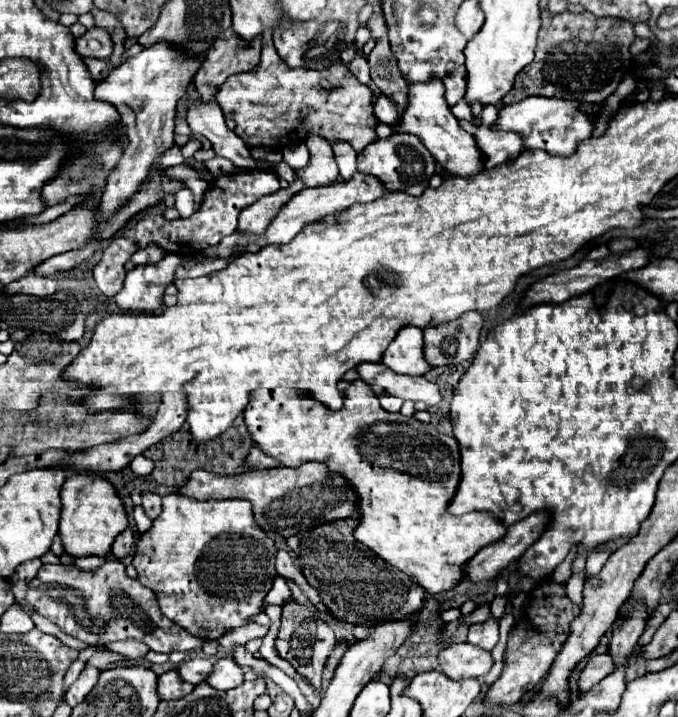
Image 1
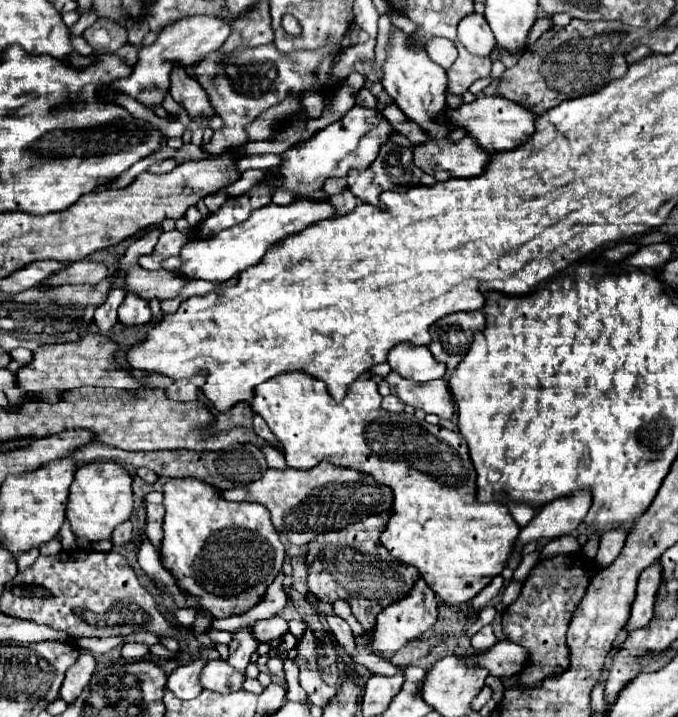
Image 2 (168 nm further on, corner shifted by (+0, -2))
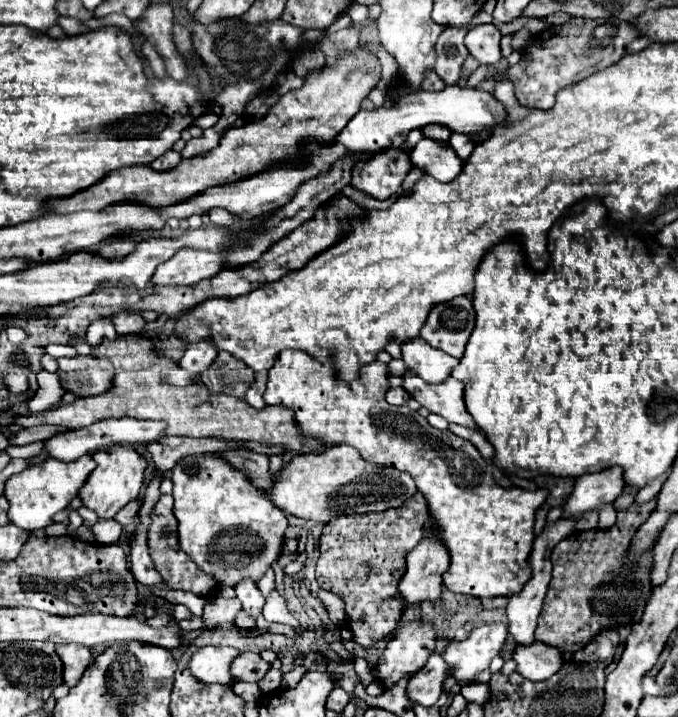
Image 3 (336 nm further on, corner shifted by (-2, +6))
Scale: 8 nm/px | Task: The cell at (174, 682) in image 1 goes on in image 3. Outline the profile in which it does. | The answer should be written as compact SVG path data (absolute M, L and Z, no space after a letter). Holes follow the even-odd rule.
M200 647L192 655L188 669L198 683L230 683L228 665L236 655L234 647Z

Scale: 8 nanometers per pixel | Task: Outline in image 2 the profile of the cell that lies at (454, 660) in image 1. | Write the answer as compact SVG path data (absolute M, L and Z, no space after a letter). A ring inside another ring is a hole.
M498 641L488 653L466 655L468 667L484 667L494 677L518 677L530 663L528 651L512 641Z

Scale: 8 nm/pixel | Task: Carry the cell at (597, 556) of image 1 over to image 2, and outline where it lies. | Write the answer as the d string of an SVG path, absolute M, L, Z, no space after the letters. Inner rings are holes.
M616 527L610 531L604 531L600 537L600 549L596 555L596 563L600 563L600 567L608 567L622 551L624 543L628 537L628 529L626 527Z

